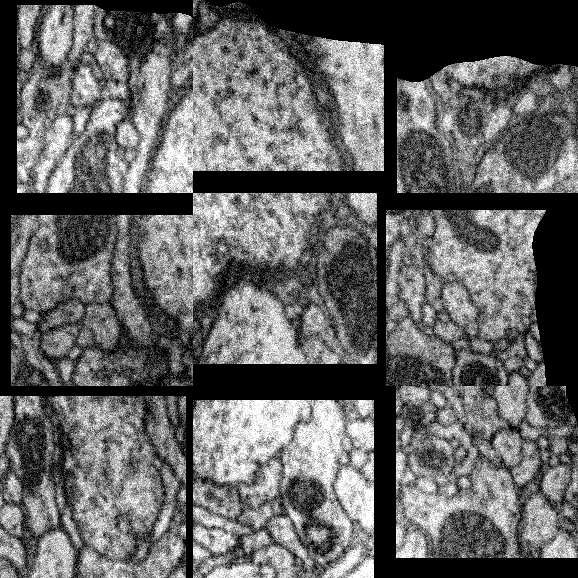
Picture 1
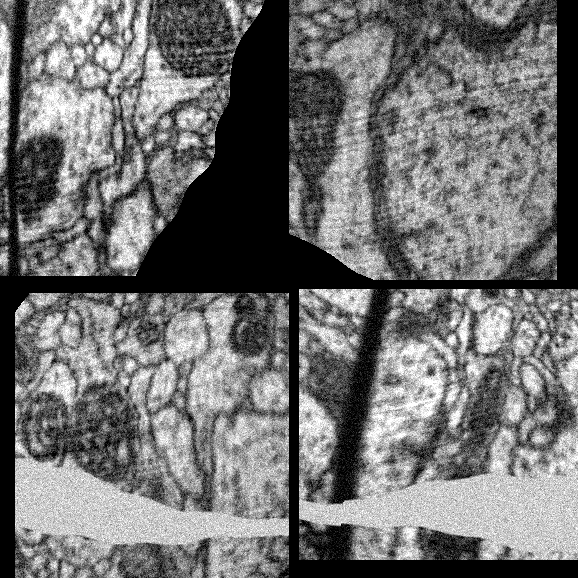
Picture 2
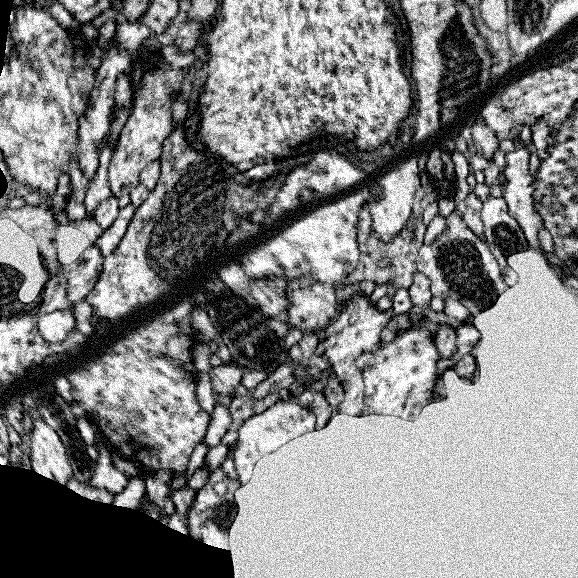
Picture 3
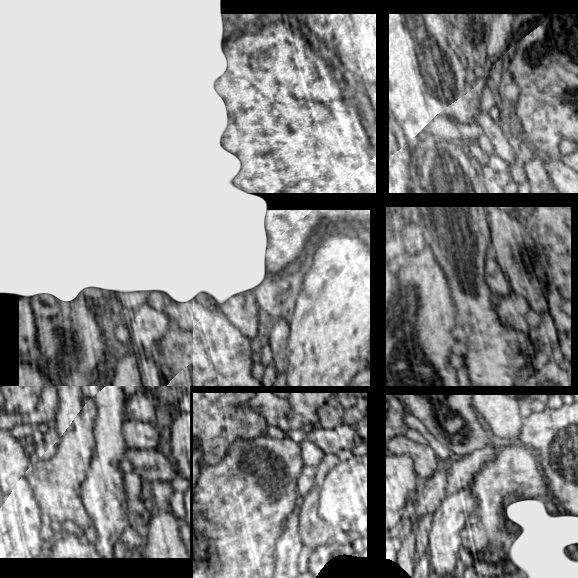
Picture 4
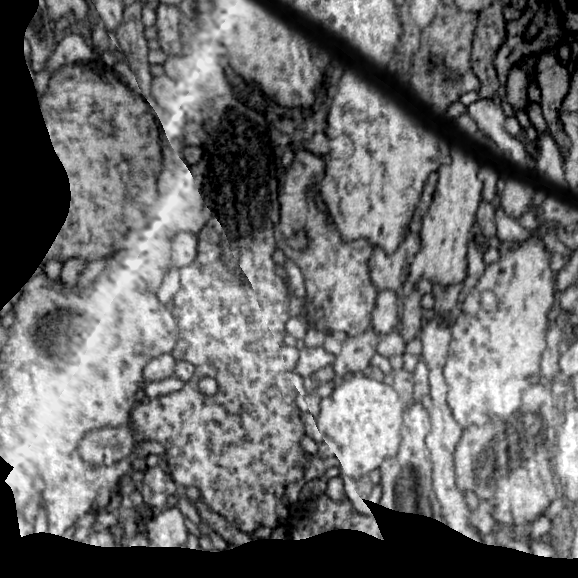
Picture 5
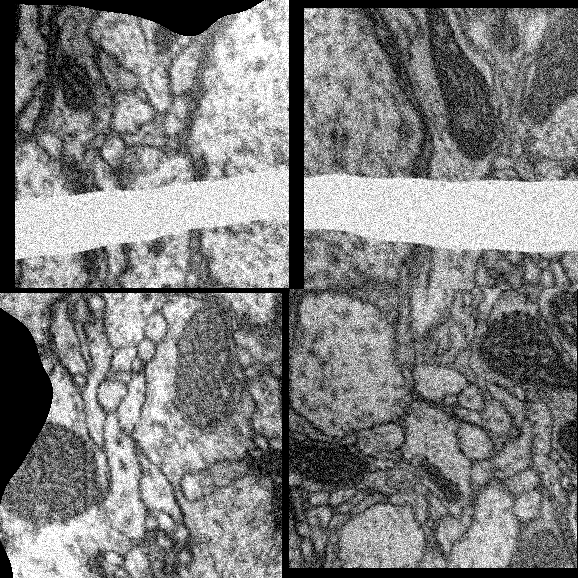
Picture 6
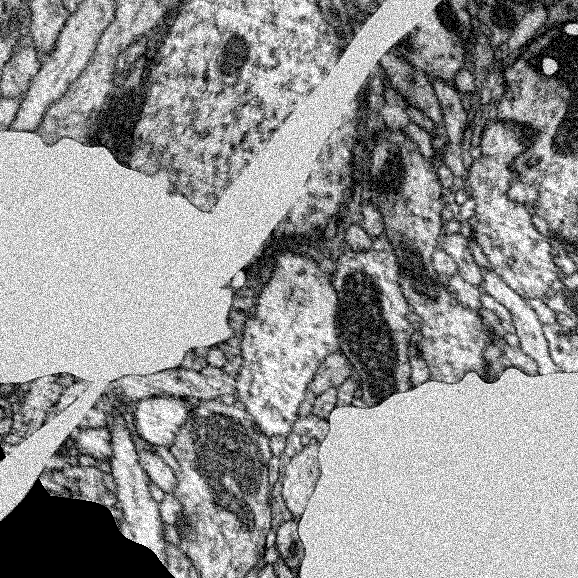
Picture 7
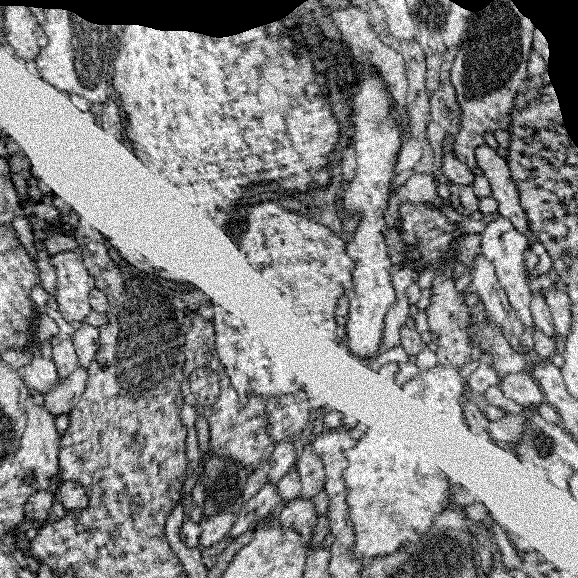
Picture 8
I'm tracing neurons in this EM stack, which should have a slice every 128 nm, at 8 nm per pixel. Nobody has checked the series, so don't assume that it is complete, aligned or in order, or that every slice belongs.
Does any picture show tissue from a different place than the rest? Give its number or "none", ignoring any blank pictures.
none

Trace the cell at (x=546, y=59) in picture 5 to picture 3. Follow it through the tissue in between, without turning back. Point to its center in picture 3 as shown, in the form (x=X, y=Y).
(x=517, y=191)

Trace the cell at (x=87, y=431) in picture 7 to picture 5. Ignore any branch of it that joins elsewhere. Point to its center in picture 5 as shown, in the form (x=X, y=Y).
(x=162, y=369)

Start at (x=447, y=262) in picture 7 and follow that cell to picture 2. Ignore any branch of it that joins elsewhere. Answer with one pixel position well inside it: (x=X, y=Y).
(x=139, y=383)

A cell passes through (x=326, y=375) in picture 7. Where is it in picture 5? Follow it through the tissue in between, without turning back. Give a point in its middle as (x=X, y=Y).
(x=393, y=273)

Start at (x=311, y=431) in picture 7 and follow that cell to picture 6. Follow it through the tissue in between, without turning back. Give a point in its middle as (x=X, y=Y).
(x=340, y=496)

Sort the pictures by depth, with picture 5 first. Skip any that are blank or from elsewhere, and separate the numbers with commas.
5, 8, 3, 6, 2, 1, 4, 7

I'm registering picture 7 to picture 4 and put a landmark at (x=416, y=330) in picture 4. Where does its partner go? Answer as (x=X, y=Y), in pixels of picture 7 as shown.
(x=376, y=318)

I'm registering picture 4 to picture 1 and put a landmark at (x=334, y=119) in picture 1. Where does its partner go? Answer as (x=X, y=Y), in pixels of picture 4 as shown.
(x=360, y=88)

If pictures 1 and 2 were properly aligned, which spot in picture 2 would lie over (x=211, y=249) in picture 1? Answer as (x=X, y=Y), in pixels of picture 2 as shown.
(x=520, y=54)

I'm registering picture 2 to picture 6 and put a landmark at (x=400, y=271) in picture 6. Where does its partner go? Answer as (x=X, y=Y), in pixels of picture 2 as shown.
(x=424, y=57)

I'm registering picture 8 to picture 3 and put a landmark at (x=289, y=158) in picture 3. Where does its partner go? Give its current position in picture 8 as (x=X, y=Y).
(x=235, y=232)

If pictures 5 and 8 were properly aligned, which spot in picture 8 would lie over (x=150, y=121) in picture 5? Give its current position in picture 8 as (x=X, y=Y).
(x=23, y=234)

